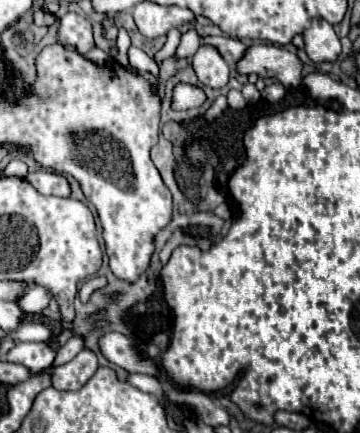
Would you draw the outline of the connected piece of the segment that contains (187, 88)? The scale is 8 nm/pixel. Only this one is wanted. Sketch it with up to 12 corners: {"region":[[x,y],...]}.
{"region":[[178,82],[172,110],[190,110],[206,102],[202,88]]}

